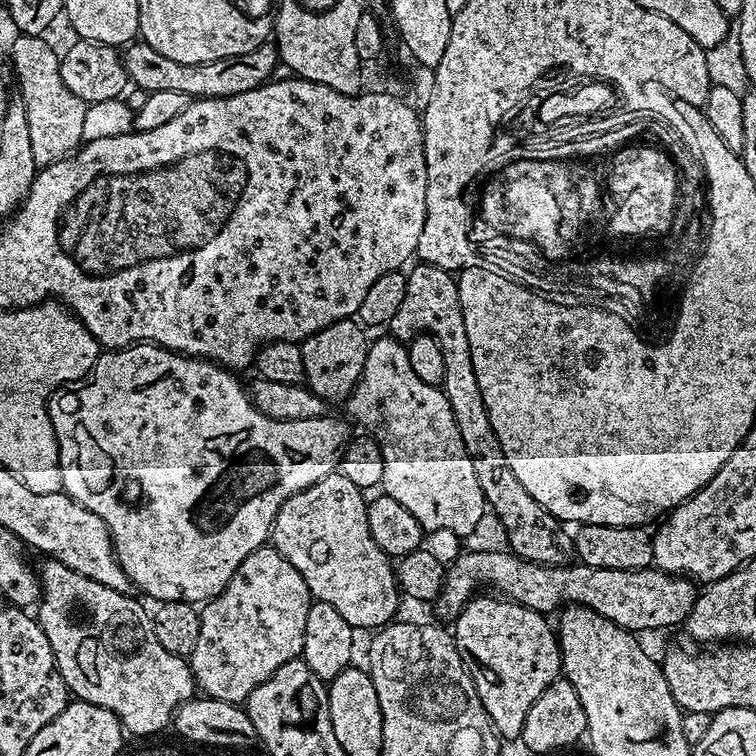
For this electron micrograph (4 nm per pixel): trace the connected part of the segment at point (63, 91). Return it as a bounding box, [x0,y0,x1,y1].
[10,33,88,169]

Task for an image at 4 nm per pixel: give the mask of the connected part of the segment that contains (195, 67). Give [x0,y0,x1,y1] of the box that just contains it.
[122,42,278,98]

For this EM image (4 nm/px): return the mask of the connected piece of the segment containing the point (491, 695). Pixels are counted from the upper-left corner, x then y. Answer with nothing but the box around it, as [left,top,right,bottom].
[455,594,561,737]

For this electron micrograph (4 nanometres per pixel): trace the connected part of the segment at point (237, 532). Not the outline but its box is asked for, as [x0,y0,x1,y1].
[47,342,354,604]

